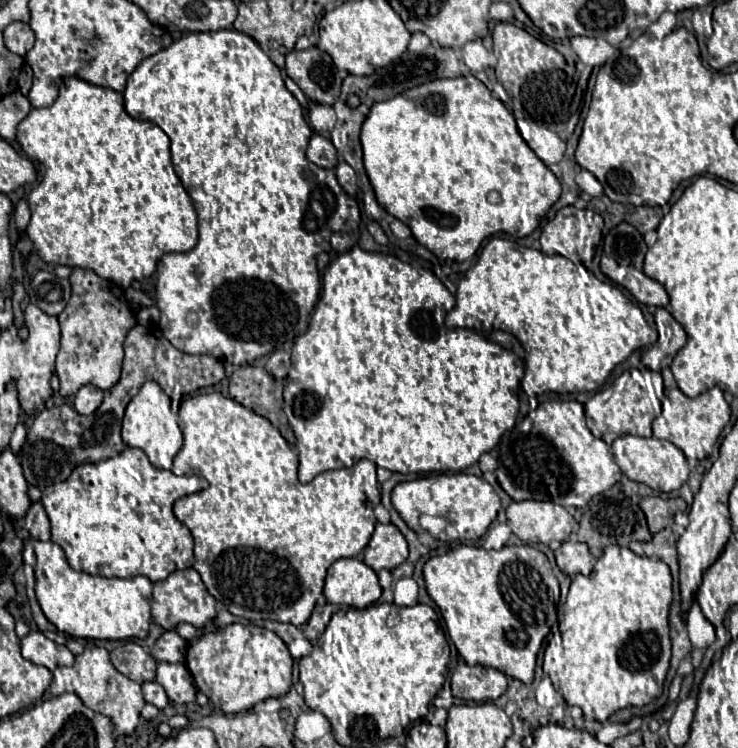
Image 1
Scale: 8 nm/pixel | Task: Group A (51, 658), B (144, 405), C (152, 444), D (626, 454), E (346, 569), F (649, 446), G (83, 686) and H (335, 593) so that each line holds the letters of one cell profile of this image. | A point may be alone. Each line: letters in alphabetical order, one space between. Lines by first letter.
A
B C
D F
E H
G

